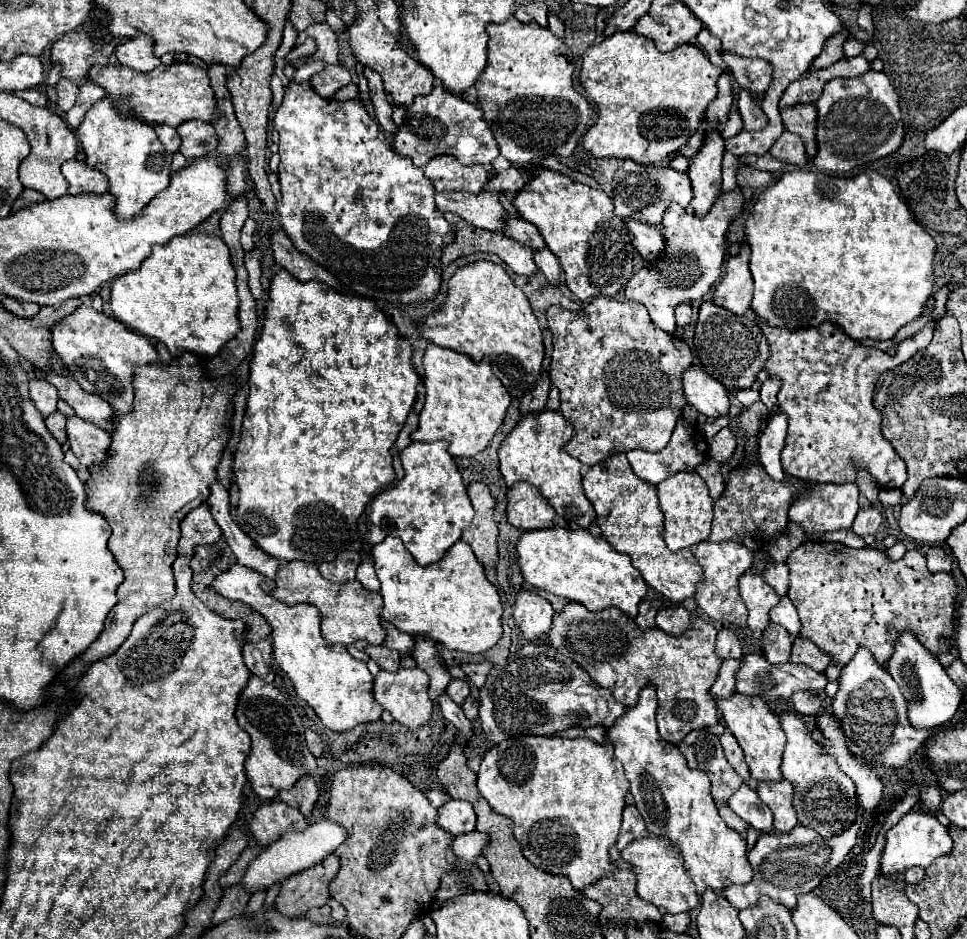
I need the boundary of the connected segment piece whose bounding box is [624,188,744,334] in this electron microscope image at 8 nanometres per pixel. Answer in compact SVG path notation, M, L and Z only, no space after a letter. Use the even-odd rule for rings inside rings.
M736 188L734 192L722 192L720 200L704 218L688 214L678 204L670 204L668 210L664 212L662 220L662 234L666 236L664 254L658 258L658 262L654 262L654 266L646 266L644 270L636 272L624 290L628 300L646 306L652 322L660 326L664 332L668 334L676 332L674 308L678 304L704 298L712 284L720 278L720 268L726 254L726 230L730 222L742 212L742 204L744 204L742 192L740 188Z

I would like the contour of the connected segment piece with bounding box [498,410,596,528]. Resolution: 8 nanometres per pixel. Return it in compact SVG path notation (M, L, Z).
M542 410L536 414L530 412L522 416L522 420L514 426L514 430L502 440L498 448L500 472L508 488L520 480L530 482L532 486L542 490L542 494L548 498L554 510L558 510L558 516L566 518L572 528L588 528L590 522L596 518L596 514L582 490L580 460L562 452L564 442L570 440L572 436L574 436L574 428L564 418L562 412L552 412L552 410Z

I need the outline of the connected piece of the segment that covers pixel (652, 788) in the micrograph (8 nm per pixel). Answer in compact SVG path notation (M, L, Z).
M648 682L640 690L636 706L628 708L626 714L622 714L622 718L618 718L618 722L614 722L614 726L610 726L606 730L606 738L614 746L614 758L620 760L624 766L626 778L630 782L630 792L636 800L636 808L642 814L648 830L654 836L666 836L676 846L680 846L686 868L688 868L698 890L712 888L716 892L722 892L730 884L750 882L752 868L746 860L746 840L738 832L728 828L724 824L724 820L718 816L714 800L710 796L708 776L702 770L690 770L686 764L686 758L682 758L682 752L674 744L666 742L666 746L664 746L662 736L658 734L658 726L656 726L654 716L656 716L656 688L652 682Z

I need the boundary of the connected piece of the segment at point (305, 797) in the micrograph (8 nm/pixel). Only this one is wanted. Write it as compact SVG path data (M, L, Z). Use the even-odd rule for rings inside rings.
M302 776L290 790L282 790L282 794L278 794L282 802L286 802L288 806L294 806L296 810L300 810L304 816L308 816L314 808L314 802L318 798L318 788L312 776Z

